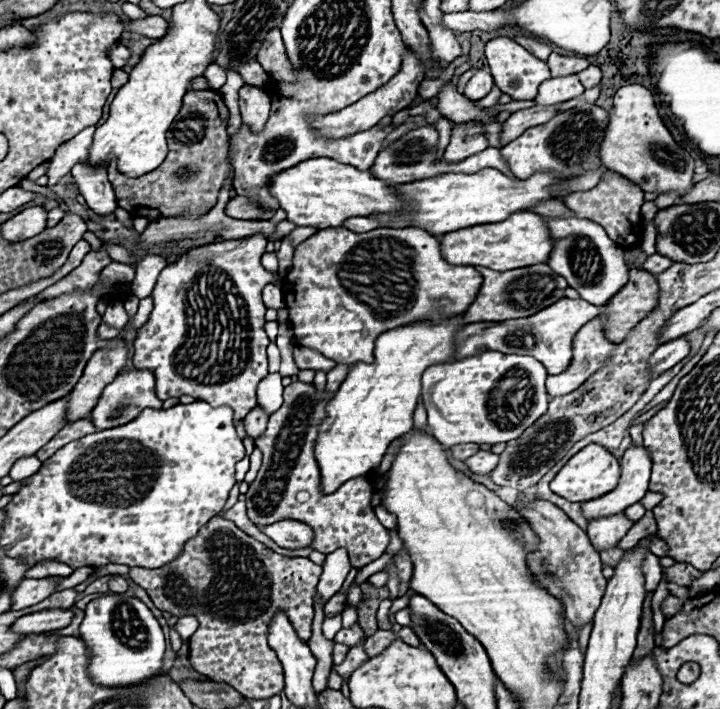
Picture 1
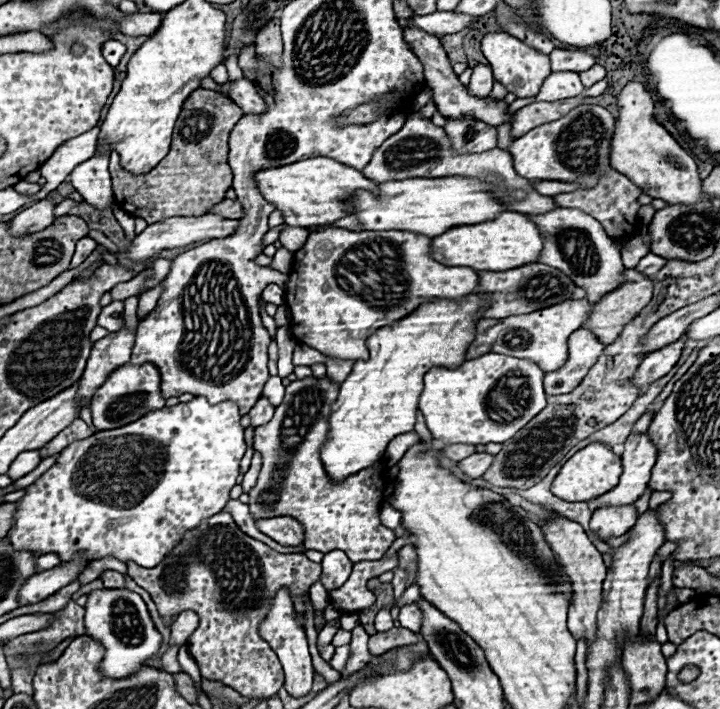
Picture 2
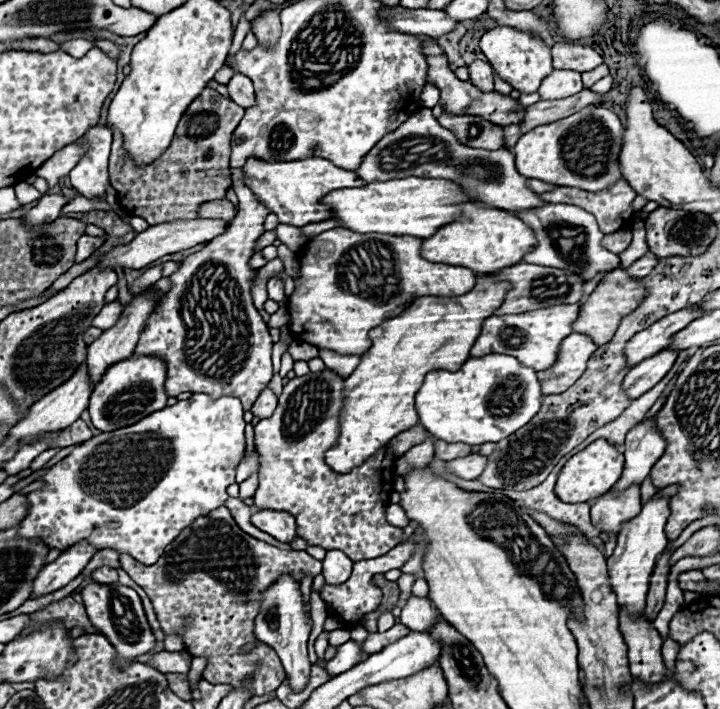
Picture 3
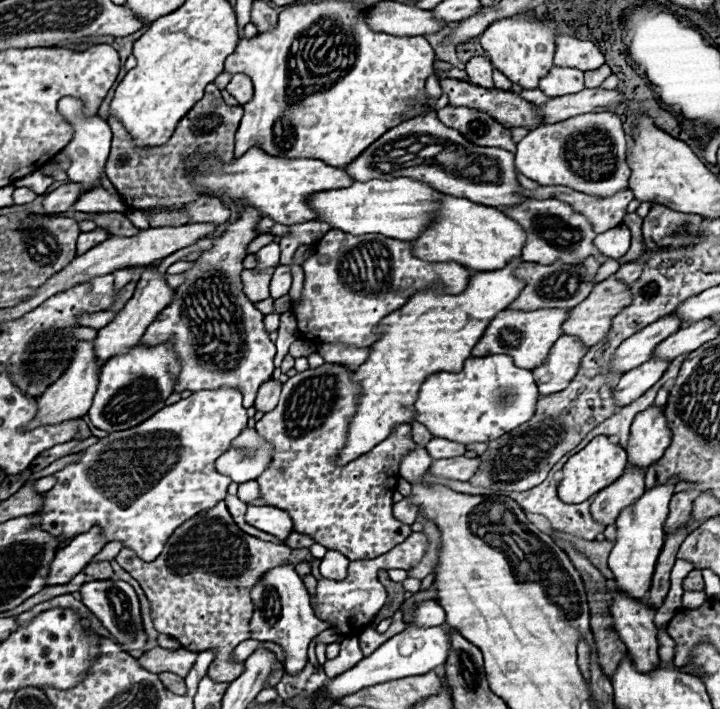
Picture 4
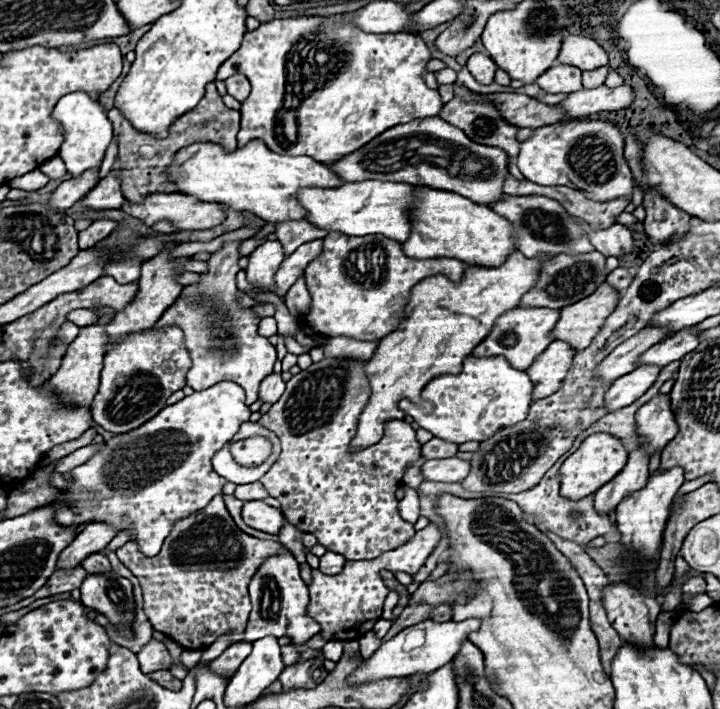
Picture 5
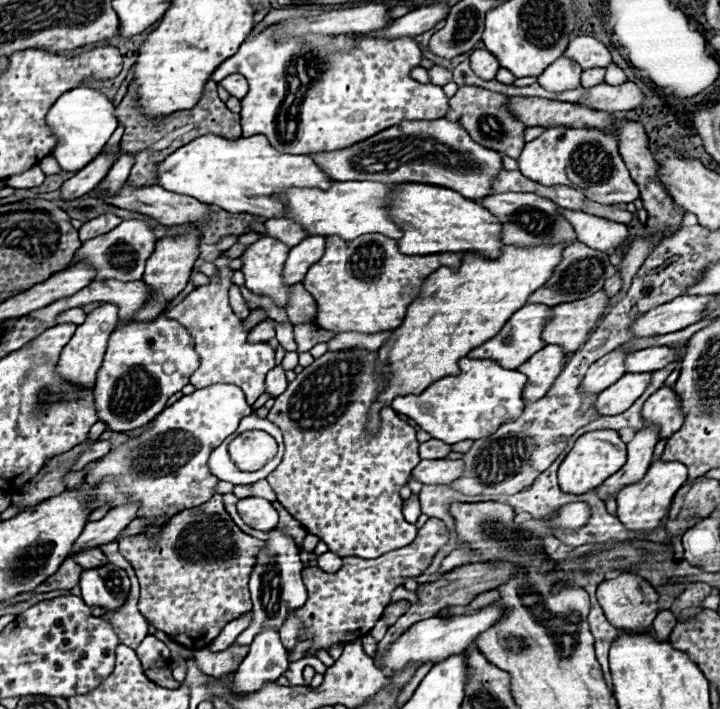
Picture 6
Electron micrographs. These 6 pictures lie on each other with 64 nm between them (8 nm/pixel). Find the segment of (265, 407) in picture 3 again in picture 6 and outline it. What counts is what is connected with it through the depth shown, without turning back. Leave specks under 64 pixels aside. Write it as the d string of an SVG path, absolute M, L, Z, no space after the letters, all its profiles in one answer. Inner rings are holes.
M282 364L280 366L274 366L268 374L266 374L266 392L276 398L278 394L282 394L286 390L288 382L286 382L286 376L284 376L284 368Z

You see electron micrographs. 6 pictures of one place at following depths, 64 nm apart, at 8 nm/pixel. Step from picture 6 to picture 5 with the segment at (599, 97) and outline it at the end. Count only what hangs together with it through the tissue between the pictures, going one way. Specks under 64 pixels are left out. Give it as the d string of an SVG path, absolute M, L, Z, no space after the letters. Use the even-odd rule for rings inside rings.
M622 84L618 88L598 86L598 88L582 88L572 92L558 106L564 108L570 116L592 116L600 112L616 112L628 108L636 100L634 88Z

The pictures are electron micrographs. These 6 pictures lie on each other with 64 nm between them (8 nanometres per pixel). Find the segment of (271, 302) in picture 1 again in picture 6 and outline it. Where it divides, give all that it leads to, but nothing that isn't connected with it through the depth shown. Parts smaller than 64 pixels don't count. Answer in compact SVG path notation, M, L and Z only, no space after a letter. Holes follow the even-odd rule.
M312 236L312 238L304 238L300 244L296 244L290 250L290 256L284 268L286 284L296 284L304 280L310 264L316 264L322 258L324 244L326 240L322 236Z

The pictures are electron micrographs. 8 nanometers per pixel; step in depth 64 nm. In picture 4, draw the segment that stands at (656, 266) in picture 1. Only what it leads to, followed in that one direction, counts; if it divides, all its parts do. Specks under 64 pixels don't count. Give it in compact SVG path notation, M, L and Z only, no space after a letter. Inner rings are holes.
M644 262L622 264L614 276L616 276L616 278L620 278L620 280L624 280L624 284L626 284L626 286L630 286L634 280L638 280L638 276L640 276L640 272L642 272L642 266L644 266Z

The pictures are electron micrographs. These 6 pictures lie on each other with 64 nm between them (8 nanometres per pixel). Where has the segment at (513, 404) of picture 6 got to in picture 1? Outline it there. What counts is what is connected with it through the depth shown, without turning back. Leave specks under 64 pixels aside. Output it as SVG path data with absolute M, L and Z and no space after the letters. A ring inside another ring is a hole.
M482 352L472 358L462 358L448 364L436 364L430 366L422 376L422 404L428 412L428 428L432 436L442 446L456 446L456 444L498 444L518 438L530 424L534 424L546 410L548 410L548 394L544 388L546 380L546 368L530 358L530 356L518 356L518 354L502 354L502 352ZM508 370L524 370L530 378L530 386L534 390L532 396L532 408L528 416L510 428L500 428L496 422L488 418L488 394L496 388L498 380Z

